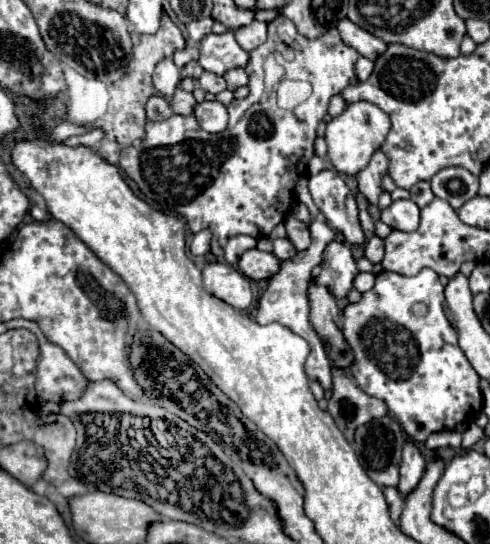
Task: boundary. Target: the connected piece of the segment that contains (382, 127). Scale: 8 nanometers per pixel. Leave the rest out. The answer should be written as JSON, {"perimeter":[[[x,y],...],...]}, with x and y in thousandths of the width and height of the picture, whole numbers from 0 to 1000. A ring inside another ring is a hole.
{"perimeter":[[[755,188],[710,191],[694,213],[686,213],[669,224],[669,235],[665,235],[669,290],[673,290],[678,305],[690,316],[710,320],[710,324],[731,320],[735,313],[747,309],[759,283],[784,265],[792,239],[796,239],[792,213],[776,199],[767,199],[763,191],[755,191]]]}

